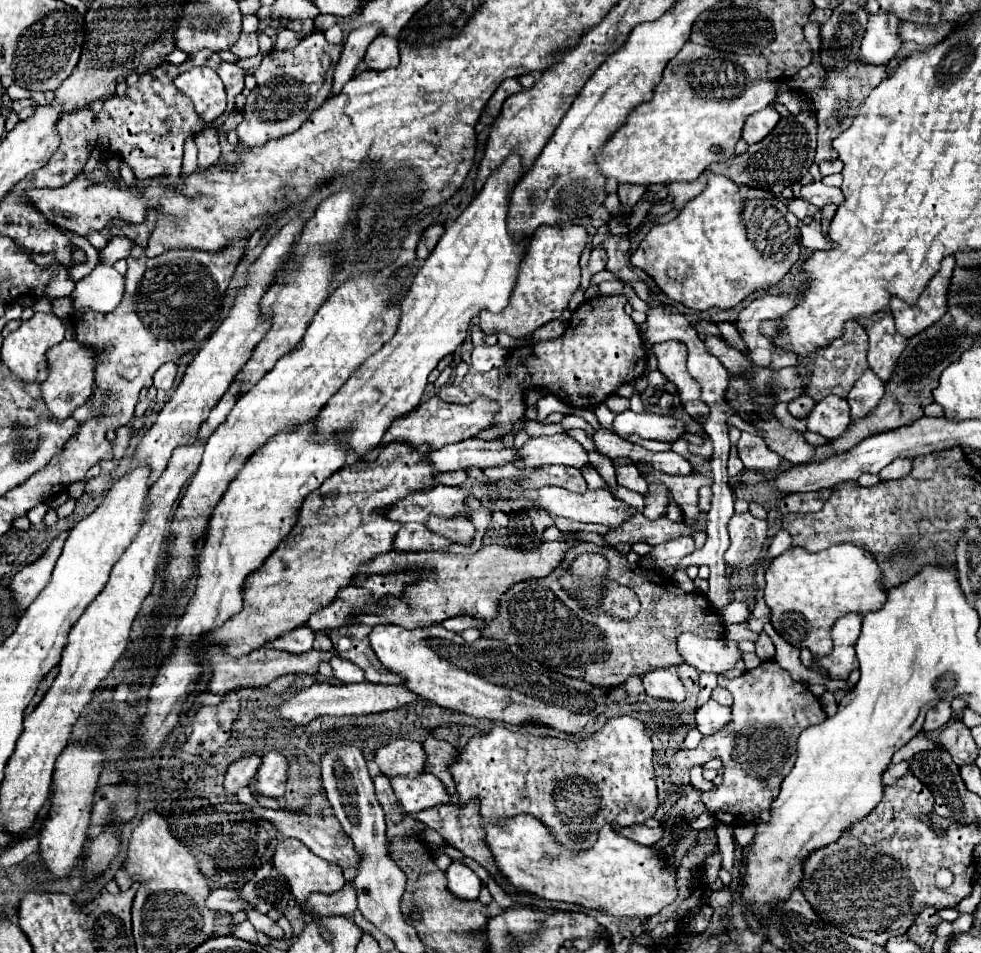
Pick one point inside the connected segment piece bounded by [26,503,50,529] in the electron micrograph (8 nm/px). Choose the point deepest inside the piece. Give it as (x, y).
(36, 515)

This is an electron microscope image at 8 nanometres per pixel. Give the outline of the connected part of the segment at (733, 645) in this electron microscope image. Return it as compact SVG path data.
M684 633L678 639L678 651L684 661L698 671L708 673L726 673L736 667L742 659L742 651L736 641L730 639L700 639L698 635Z

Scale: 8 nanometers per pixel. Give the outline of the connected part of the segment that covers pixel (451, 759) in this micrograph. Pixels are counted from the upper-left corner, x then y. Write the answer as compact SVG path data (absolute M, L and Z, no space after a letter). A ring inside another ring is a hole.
M432 735L424 741L424 751L426 751L426 755L428 755L426 771L432 773L432 775L436 775L436 777L446 785L448 793L454 797L454 795L456 795L456 793L454 793L454 791L456 791L456 783L454 783L454 779L452 779L448 767L450 767L452 763L456 763L458 751L456 751L450 743L438 741L438 739L434 739Z

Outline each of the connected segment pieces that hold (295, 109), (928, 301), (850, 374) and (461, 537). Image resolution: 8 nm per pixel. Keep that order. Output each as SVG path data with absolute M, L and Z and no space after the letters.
M322 31L310 33L292 49L274 49L266 55L262 65L254 71L258 85L250 91L244 107L244 121L236 129L240 141L248 147L258 147L270 139L296 131L306 117L328 99L340 55L342 45L328 43Z
M948 257L944 259L936 277L930 279L930 291L924 291L924 295L920 295L916 307L904 303L902 299L896 299L896 297L892 299L890 311L896 321L896 331L900 335L910 339L944 317L948 309L946 295L948 295L952 271L954 271L954 257Z
M848 321L846 323L846 333L836 339L830 347L824 347L822 351L816 353L816 361L814 361L814 375L810 379L808 389L804 391L808 397L820 401L826 395L838 395L838 397L848 397L850 389L854 387L854 383L858 381L858 377L868 369L868 361L866 361L866 353L868 353L868 343L866 343L866 331L858 321Z
M458 515L456 519L428 519L426 527L430 531L436 531L438 535L444 535L448 541L458 543L458 545L472 545L474 541L474 525L466 515Z

